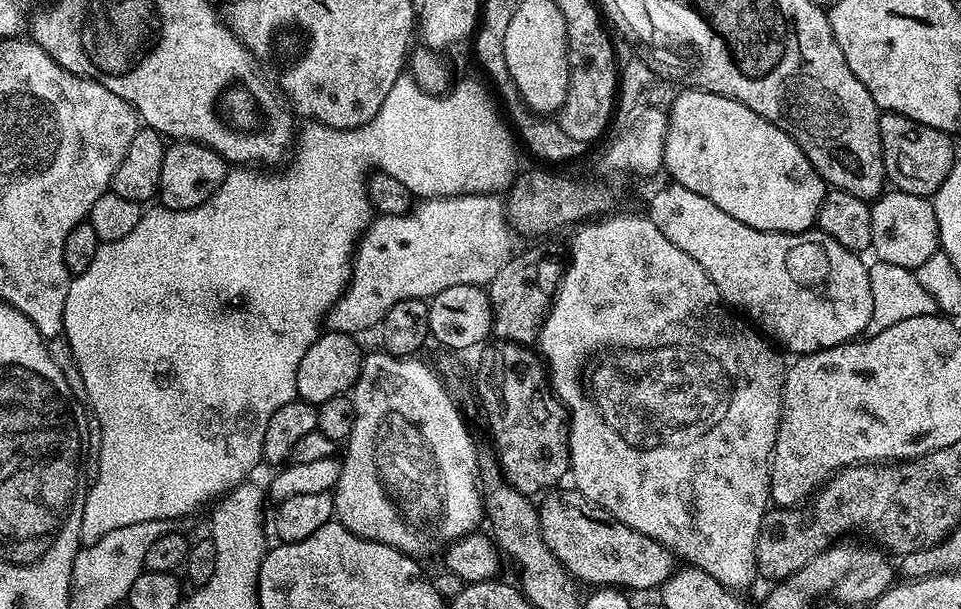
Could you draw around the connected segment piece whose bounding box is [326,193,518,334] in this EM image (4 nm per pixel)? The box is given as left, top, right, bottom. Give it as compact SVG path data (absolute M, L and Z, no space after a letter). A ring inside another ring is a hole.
M468 193L458 196L429 197L409 211L393 216L377 215L362 233L356 246L352 277L348 287L328 311L326 328L329 332L361 334L367 328L375 329L383 320L386 310L402 298L431 298L450 286L479 284L487 286L510 262L517 251L517 233L508 219L505 201L495 193Z

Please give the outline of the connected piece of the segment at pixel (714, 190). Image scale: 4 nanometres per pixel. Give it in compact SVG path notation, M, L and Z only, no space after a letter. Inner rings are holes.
M685 87L676 96L672 109L667 109L668 133L664 147L664 168L675 183L710 198L718 210L726 210L730 218L767 232L806 232L815 225L826 191L823 178L808 161L808 154L773 121L762 118L751 104L738 102L731 96L719 96L711 90Z

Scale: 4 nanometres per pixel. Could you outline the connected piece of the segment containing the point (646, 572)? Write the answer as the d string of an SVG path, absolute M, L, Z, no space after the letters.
M553 491L543 497L543 499L545 498L544 505L541 503L538 508L540 529L544 541L550 546L552 553L560 559L565 570L571 572L577 581L585 580L588 586L619 588L635 593L634 591L644 592L647 588L659 589L660 585L665 584L672 577L678 567L678 560L671 550L662 546L662 542L658 542L646 534L638 534L638 530L618 522L618 518L614 518L602 506L590 502L590 498L586 498L580 492L560 491Z

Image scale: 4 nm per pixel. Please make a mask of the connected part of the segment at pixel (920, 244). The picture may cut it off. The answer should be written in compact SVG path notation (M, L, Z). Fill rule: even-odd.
M881 194L871 201L872 246L879 262L901 264L903 268L918 269L926 258L930 258L940 248L938 220L934 206L927 196L918 194Z

